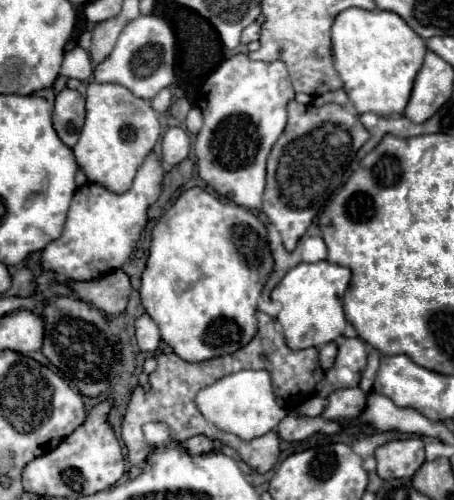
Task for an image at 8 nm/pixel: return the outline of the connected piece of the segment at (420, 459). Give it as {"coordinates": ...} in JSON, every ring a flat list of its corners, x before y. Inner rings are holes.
{"coordinates":[[420,438,390,440,376,448,376,472,380,478,412,478,424,464,424,442]]}

